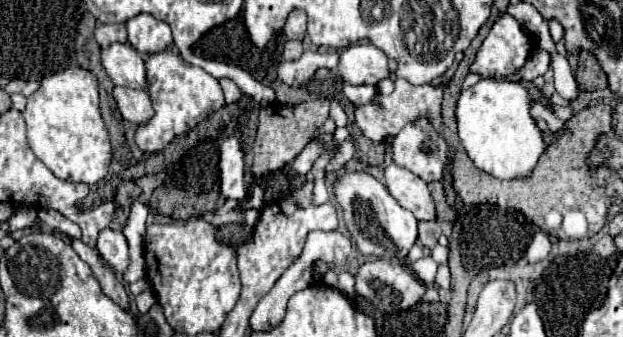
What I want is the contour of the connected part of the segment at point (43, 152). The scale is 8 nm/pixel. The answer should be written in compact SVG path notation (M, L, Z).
M71 64L61 72L45 76L39 88L27 96L23 118L31 150L57 178L95 186L107 176L113 148L99 110L99 82L93 72Z

